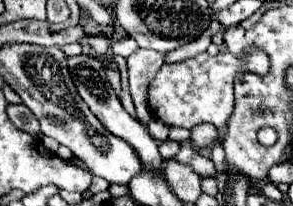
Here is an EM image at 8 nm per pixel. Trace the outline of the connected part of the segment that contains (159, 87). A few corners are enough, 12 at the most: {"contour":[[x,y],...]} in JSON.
{"contour":[[253,45],[165,63],[149,107],[169,127],[211,123],[233,111],[233,81],[269,73]]}

